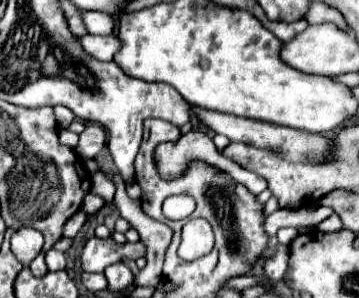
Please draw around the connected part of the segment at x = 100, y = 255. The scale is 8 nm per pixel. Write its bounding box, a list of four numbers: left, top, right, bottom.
[80,237,146,273]

